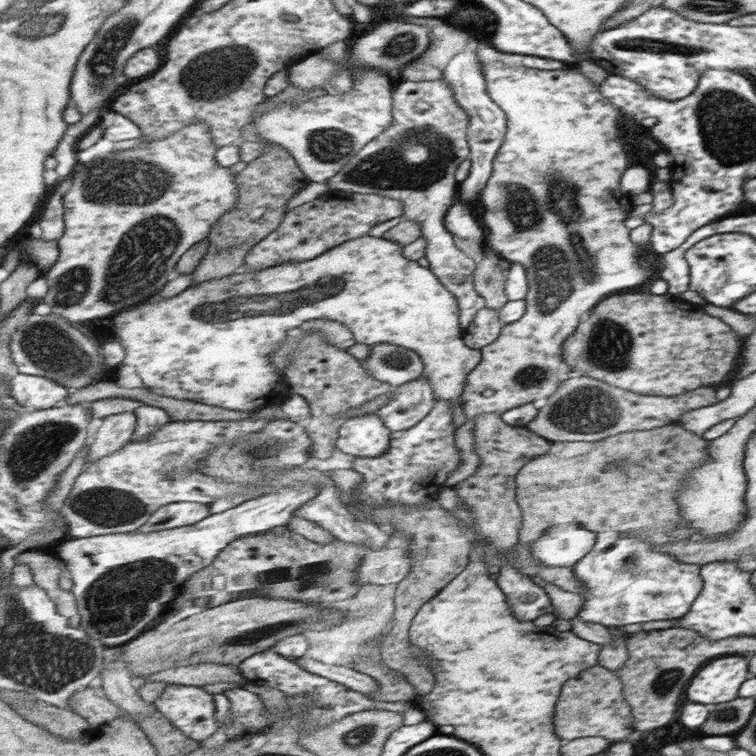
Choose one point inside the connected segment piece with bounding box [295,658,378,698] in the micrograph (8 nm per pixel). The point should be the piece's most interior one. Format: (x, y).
(354, 680)

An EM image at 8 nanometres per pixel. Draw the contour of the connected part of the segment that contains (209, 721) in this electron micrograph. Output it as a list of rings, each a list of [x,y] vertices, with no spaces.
[[[168,685],[160,710],[193,740],[204,743],[220,730],[214,693],[198,686]]]

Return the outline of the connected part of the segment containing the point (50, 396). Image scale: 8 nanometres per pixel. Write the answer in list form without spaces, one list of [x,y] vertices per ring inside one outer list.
[[[18,373],[11,384],[12,396],[20,402],[22,408],[28,410],[58,407],[71,394],[67,386],[44,376]]]

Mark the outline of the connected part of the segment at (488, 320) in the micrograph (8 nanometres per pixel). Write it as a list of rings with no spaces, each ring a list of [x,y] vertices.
[[[484,308],[476,314],[475,320],[467,328],[462,328],[462,337],[469,347],[479,351],[498,338],[504,325],[498,316],[498,310]]]

